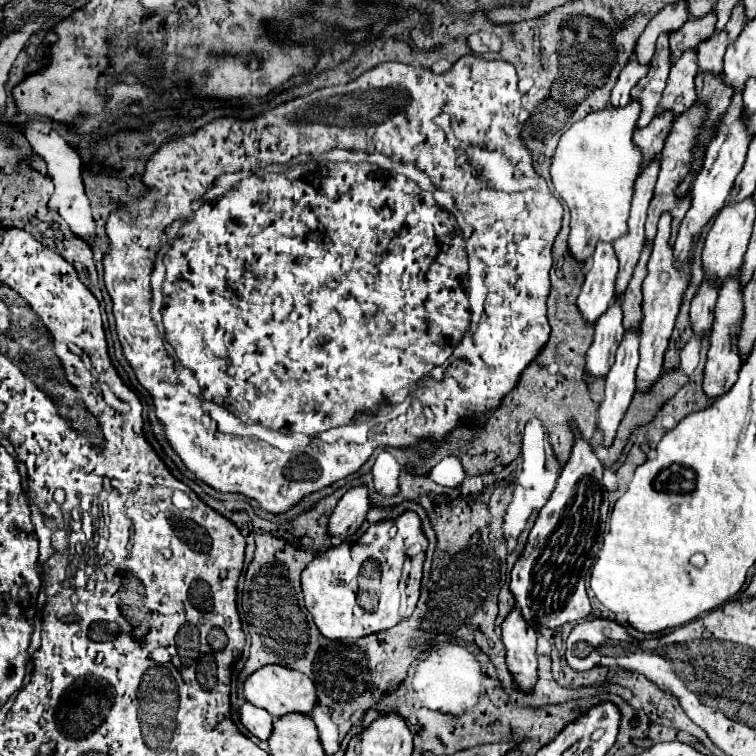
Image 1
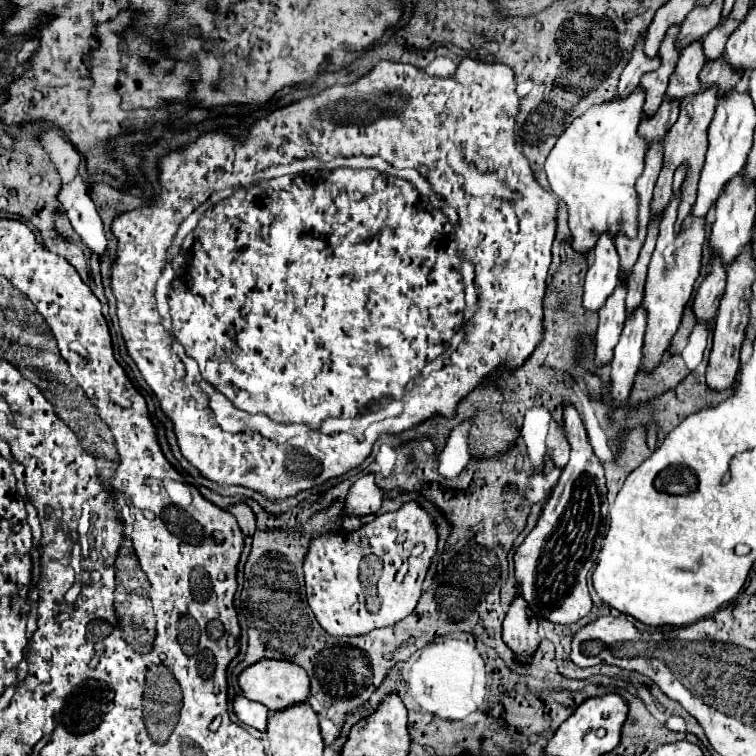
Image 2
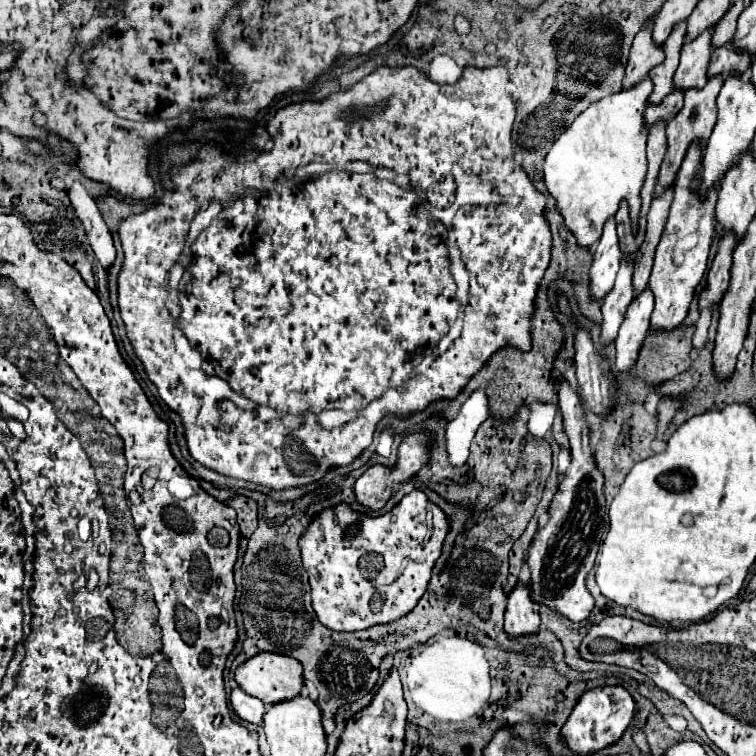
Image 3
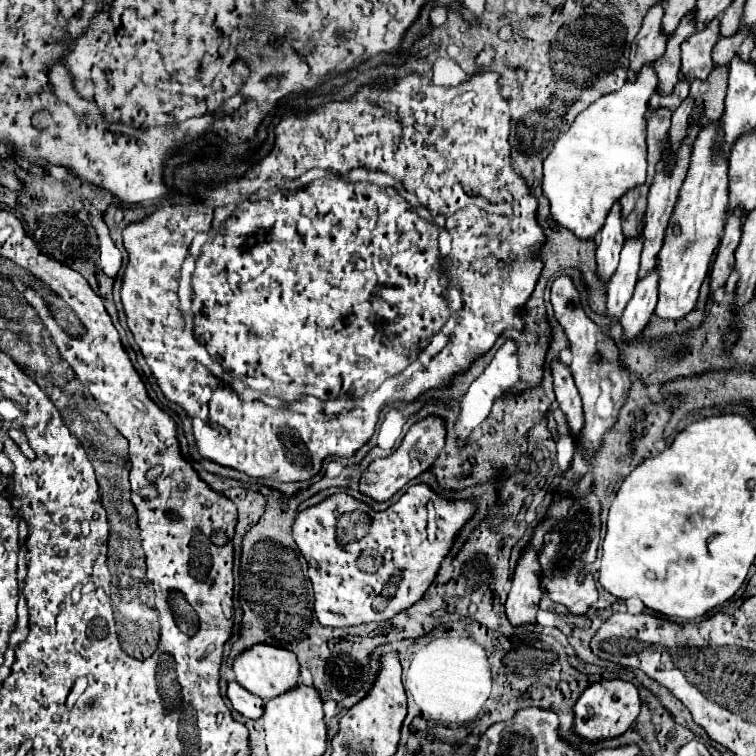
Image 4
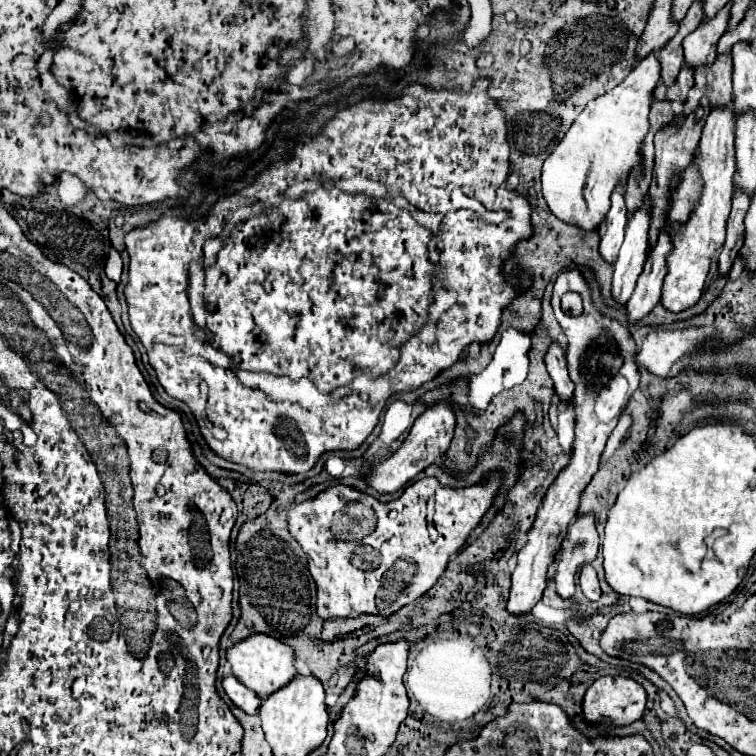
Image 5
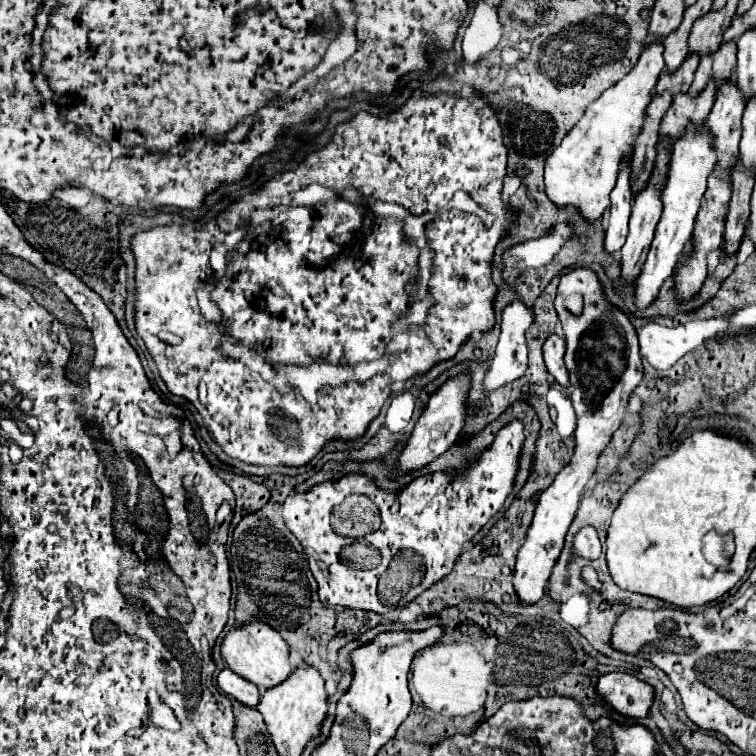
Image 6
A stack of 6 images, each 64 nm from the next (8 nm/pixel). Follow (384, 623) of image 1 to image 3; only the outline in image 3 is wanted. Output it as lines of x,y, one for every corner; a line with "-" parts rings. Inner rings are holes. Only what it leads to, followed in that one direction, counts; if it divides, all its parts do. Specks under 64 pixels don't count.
414,490
384,516
372,518
356,514
346,504
340,504
332,510
324,510
308,524
300,538
302,562
308,572
312,608
326,628
356,632
394,622
412,612
426,592
434,562
442,552
442,542
448,532
448,518
440,508
434,510
432,526
428,526
426,516
428,500
422,490
-
374,594
382,594
384,598
376,614
370,606

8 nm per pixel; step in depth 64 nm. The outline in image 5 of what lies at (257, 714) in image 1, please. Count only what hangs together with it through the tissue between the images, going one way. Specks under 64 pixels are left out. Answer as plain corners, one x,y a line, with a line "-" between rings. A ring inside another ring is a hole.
228,676
222,680
224,692
228,694
228,698
232,700
234,706
238,706
240,710
244,710
246,714
258,714
260,708
260,698
256,692
248,690
242,682
238,682
236,676

